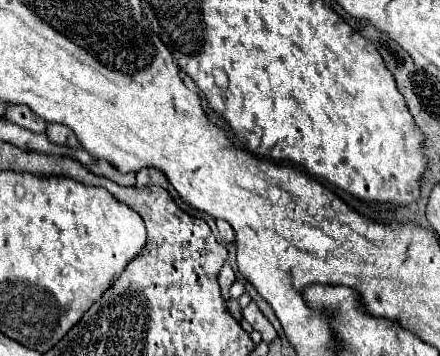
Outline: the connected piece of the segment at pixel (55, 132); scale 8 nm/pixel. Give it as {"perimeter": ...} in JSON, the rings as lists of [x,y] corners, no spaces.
{"perimeter":[[[49,122],[49,124],[47,124],[47,130],[45,130],[49,142],[59,144],[59,146],[67,144],[67,132],[71,132],[71,130],[67,130],[67,126],[63,126],[63,124],[55,124],[55,122]]]}

